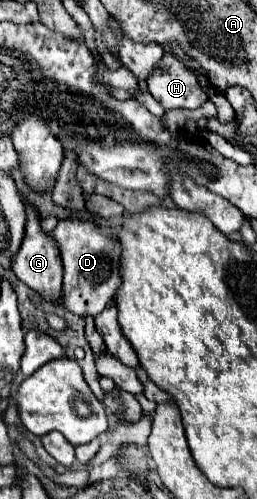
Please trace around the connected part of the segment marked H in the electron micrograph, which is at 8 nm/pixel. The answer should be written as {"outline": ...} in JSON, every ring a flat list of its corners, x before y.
{"outline":[[171,53,163,55,159,67,147,77,147,85,165,109,199,109,207,101,197,75]]}

